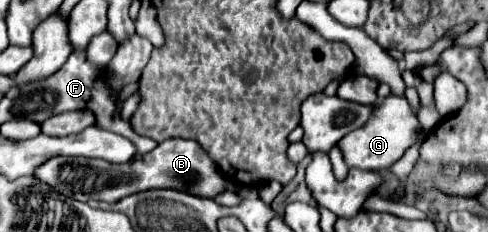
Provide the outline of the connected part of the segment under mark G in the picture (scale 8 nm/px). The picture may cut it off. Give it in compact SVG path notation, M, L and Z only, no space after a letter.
M385 97L383 103L379 103L371 115L371 119L365 123L365 127L355 129L347 133L343 139L339 139L337 147L343 153L343 159L347 167L351 169L365 169L365 171L379 171L385 167L391 167L403 153L405 149L415 141L415 131L419 129L419 121L415 113L409 109L407 99L399 97Z

